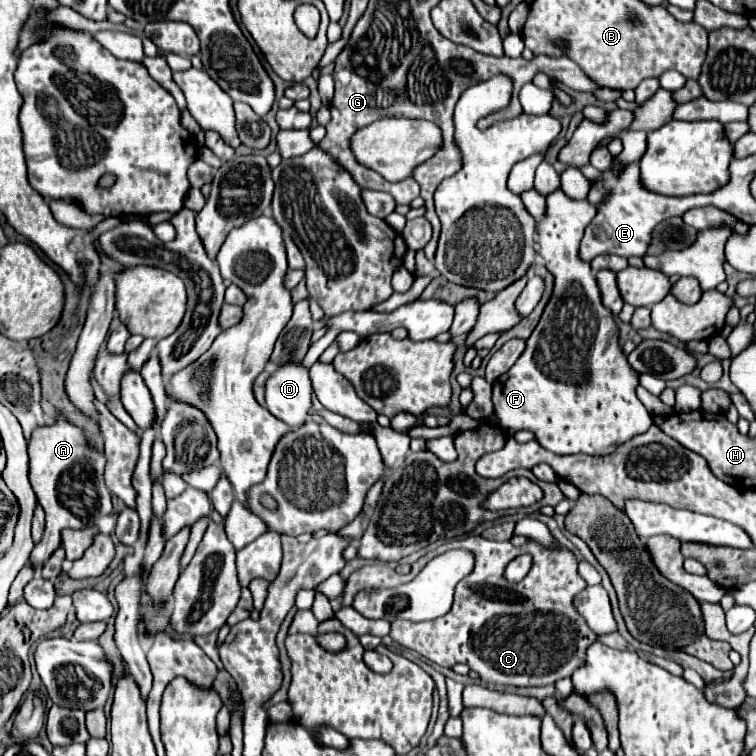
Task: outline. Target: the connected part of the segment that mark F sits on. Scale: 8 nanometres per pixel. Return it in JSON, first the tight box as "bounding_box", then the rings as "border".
{"bounding_box":[492,189,652,455],"border":[[[558,189],[546,199],[546,219],[540,223],[538,253],[546,261],[546,269],[554,275],[554,291],[544,307],[544,313],[526,339],[526,349],[518,357],[516,365],[506,375],[494,381],[492,403],[498,427],[504,433],[516,433],[520,429],[532,431],[536,441],[556,455],[608,455],[614,453],[624,441],[642,435],[650,429],[652,415],[646,411],[642,401],[636,397],[638,373],[626,361],[618,343],[618,325],[610,309],[602,305],[596,277],[592,275],[590,263],[580,259],[580,239],[584,229],[596,215],[596,207],[588,201],[574,201]]]}

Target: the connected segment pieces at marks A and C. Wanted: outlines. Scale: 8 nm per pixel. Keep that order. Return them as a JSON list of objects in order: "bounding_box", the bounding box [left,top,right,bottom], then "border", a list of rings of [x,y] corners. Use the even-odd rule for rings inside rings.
[{"bounding_box":[28,413,112,569],"border":[[[62,413],[52,425],[34,429],[28,441],[28,455],[30,483],[38,495],[38,503],[46,513],[44,537],[30,555],[30,565],[40,569],[60,547],[62,529],[84,529],[94,525],[96,519],[112,513],[112,493],[104,483],[104,453],[96,451],[84,437],[84,431],[70,423]]]},{"bounding_box":[342,535,596,685],"border":[[[470,535],[426,553],[412,565],[412,573],[408,575],[398,575],[388,565],[364,565],[348,577],[342,607],[350,607],[352,597],[362,589],[396,587],[396,579],[414,579],[432,557],[458,547],[466,547],[474,553],[476,567],[458,583],[452,613],[424,623],[394,621],[390,637],[442,667],[466,663],[482,681],[494,685],[554,685],[564,677],[572,677],[572,673],[586,661],[586,649],[596,641],[596,633],[586,625],[572,603],[574,597],[586,589],[586,581],[578,575],[578,559],[560,543],[546,547],[528,539],[524,545],[514,547],[510,541],[498,543],[480,535]],[[522,553],[530,553],[534,565],[522,583],[510,585],[502,573],[508,561]],[[466,587],[470,587],[470,597],[464,593]]]}]

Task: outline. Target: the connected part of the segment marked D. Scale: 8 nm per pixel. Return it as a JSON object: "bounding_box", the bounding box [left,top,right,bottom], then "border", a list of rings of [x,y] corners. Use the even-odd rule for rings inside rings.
{"bounding_box":[266,365,312,429],"border":[[[284,365],[266,383],[266,409],[294,429],[306,423],[312,411],[310,397],[312,383],[308,369],[302,365]]]}

